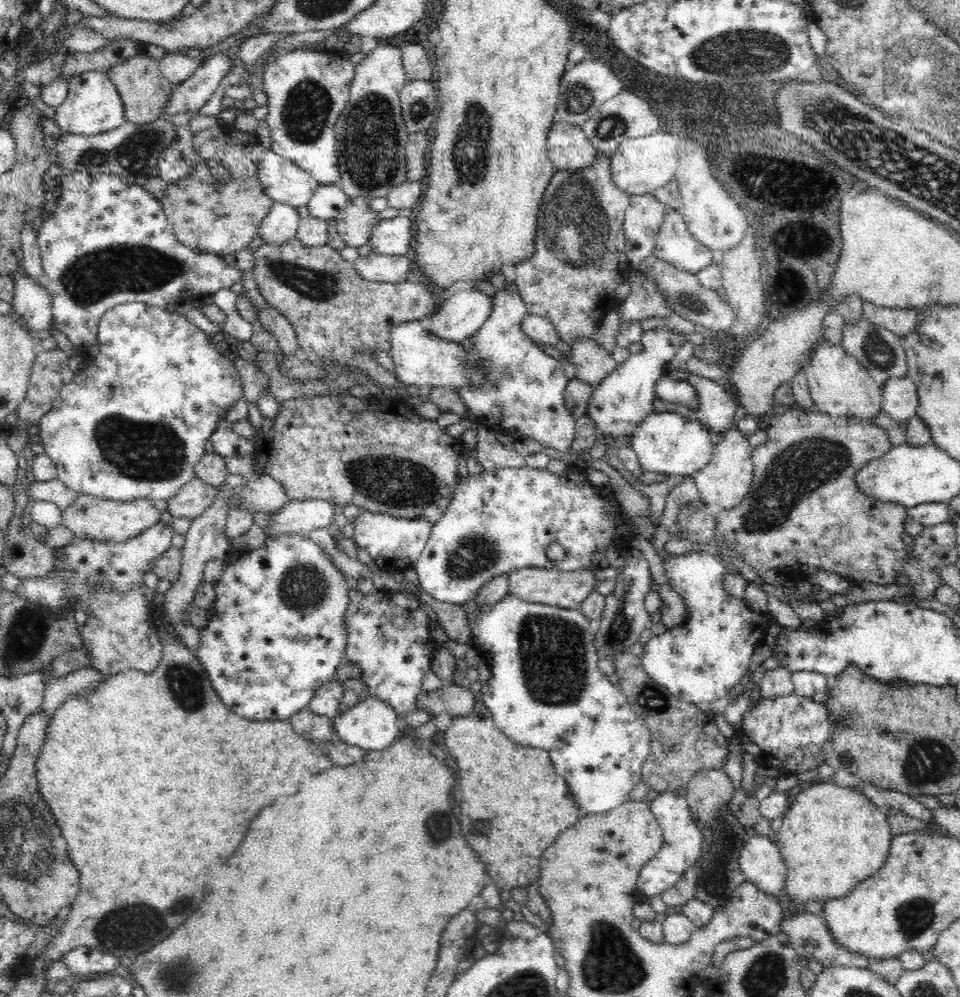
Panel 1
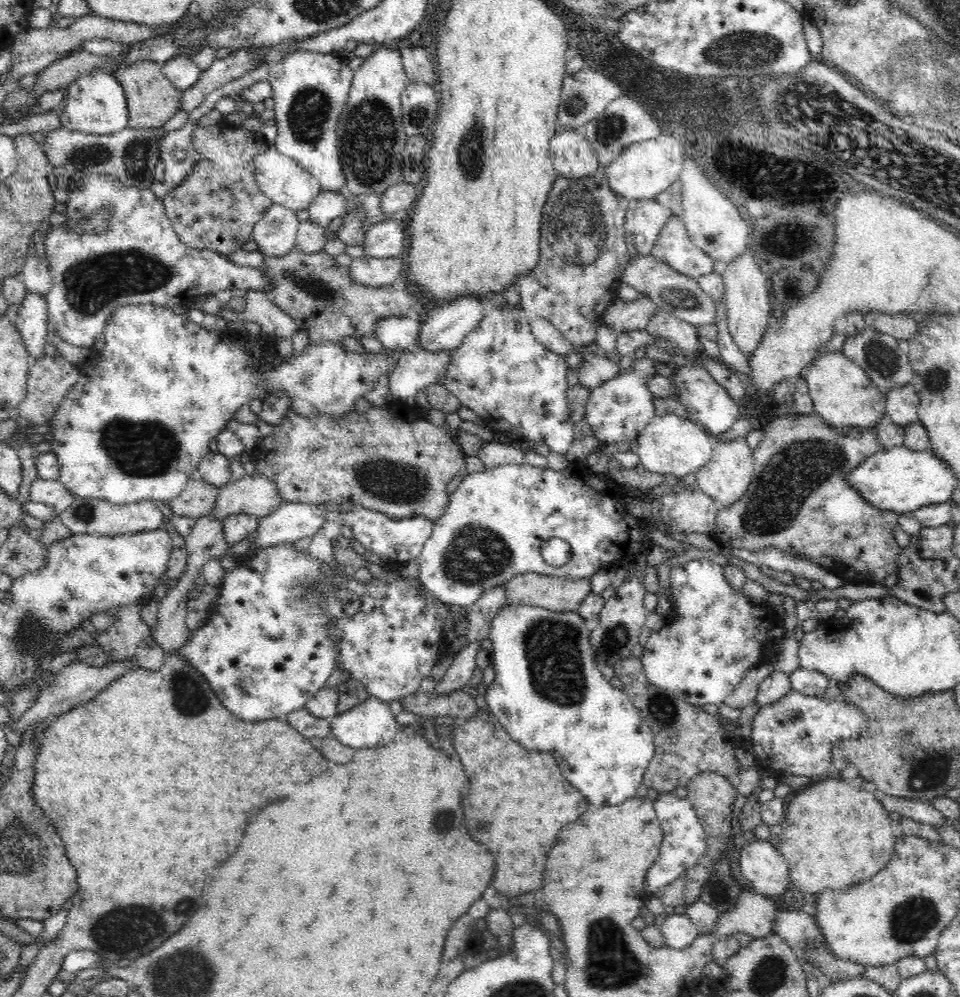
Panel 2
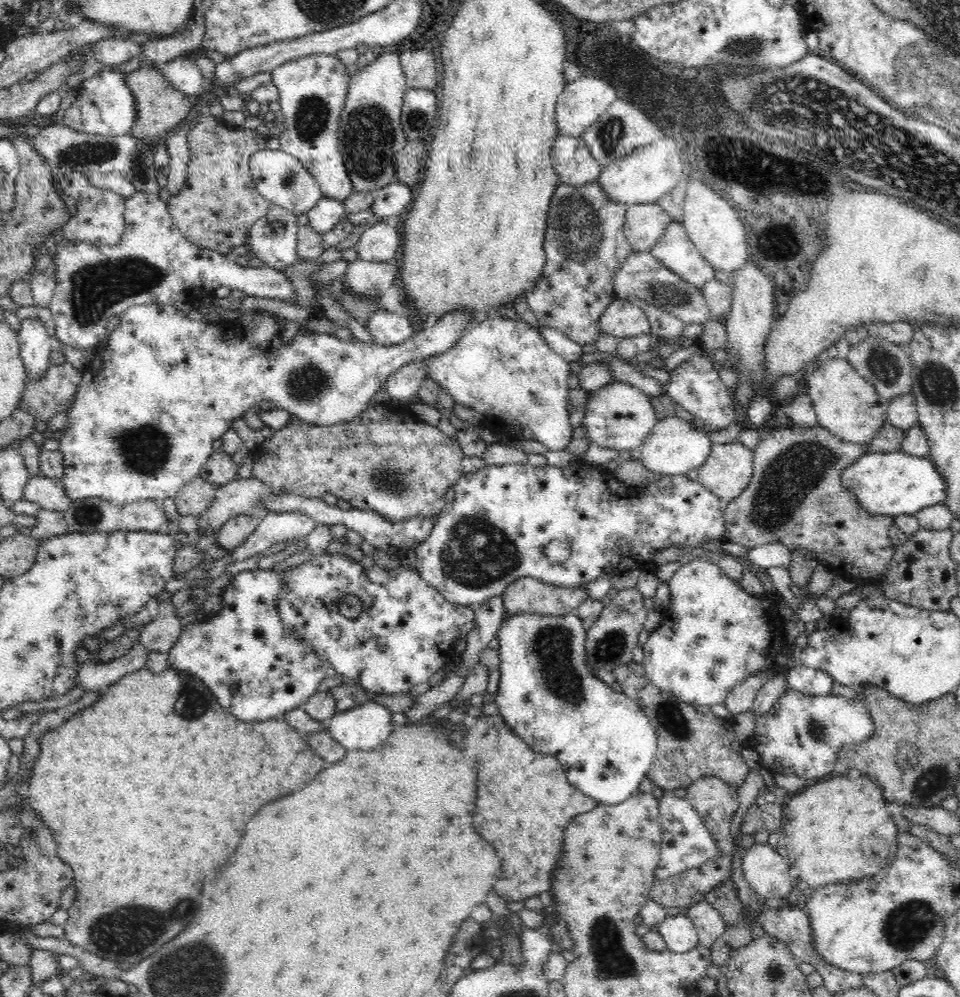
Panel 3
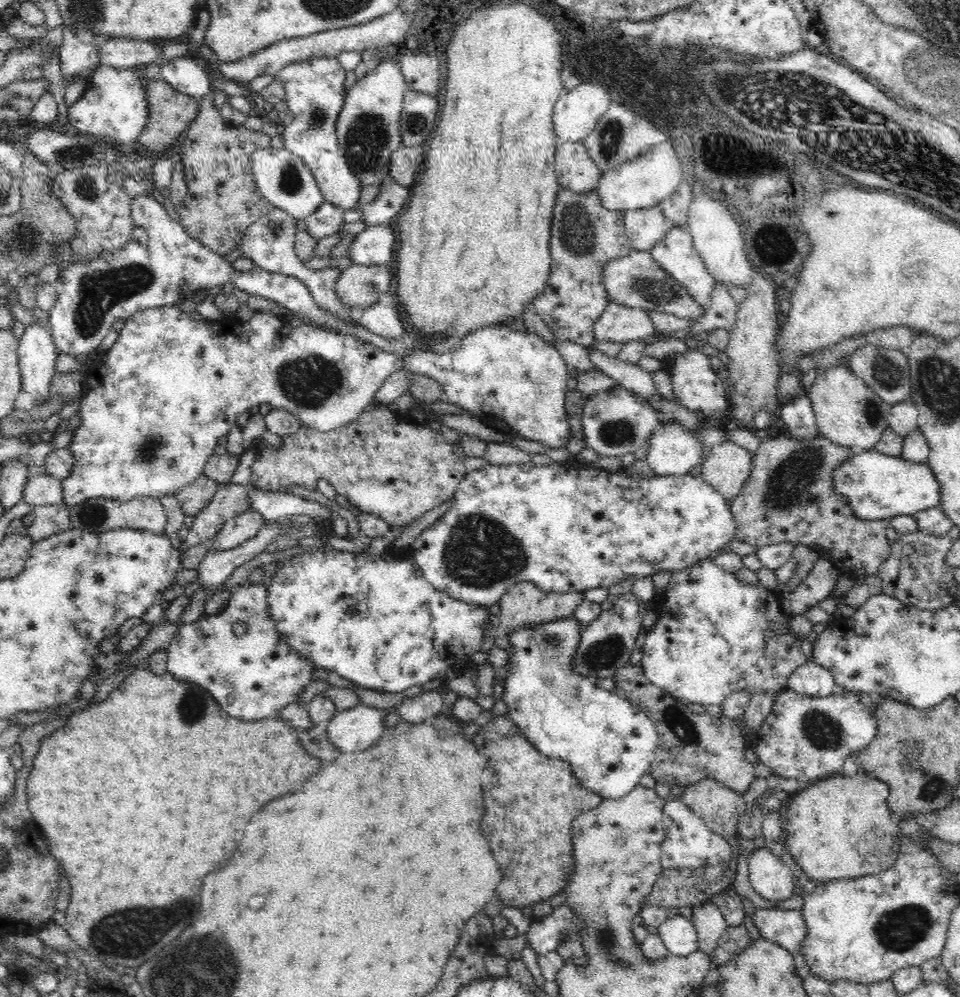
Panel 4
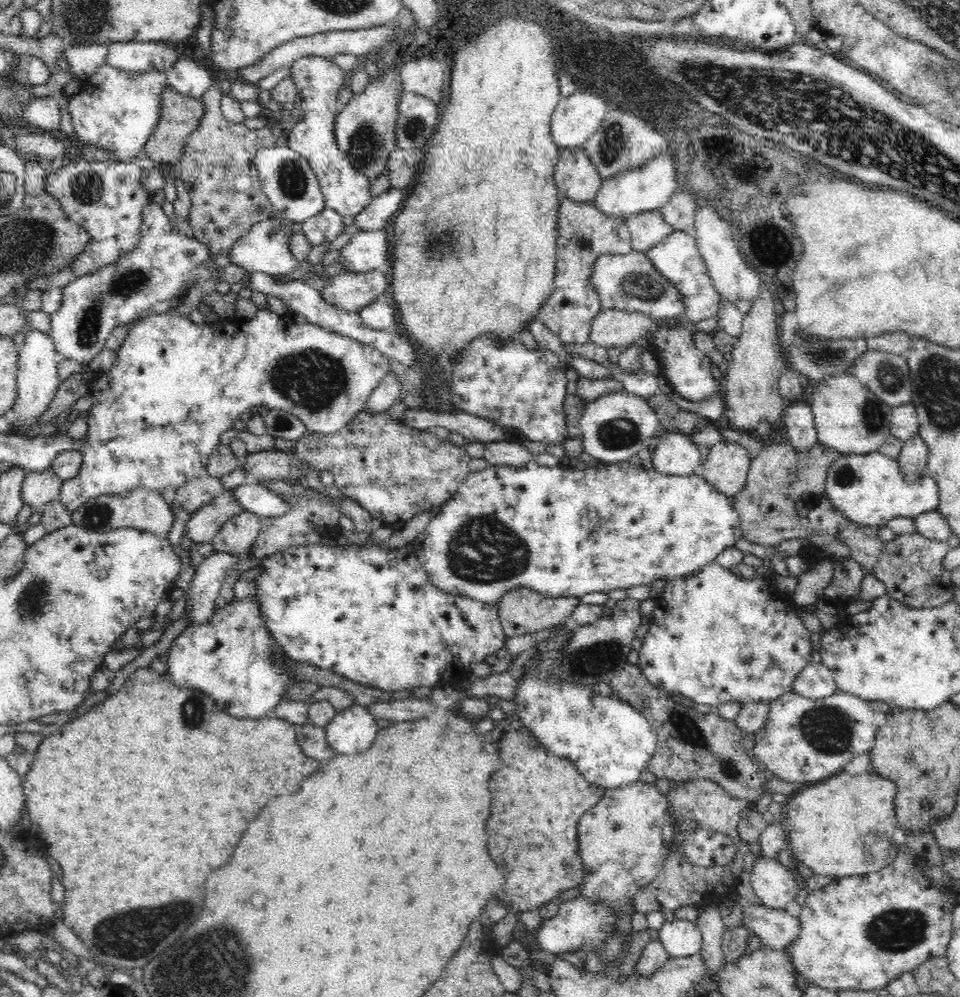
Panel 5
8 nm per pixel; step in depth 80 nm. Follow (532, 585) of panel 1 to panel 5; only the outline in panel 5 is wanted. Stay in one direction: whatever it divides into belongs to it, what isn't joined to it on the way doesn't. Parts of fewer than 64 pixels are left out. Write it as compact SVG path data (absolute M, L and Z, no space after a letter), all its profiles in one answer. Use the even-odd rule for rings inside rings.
M516 587L506 593L499 603L499 619L507 637L524 636L524 634L546 630L570 621L580 599L573 596L551 597L536 593L528 587Z

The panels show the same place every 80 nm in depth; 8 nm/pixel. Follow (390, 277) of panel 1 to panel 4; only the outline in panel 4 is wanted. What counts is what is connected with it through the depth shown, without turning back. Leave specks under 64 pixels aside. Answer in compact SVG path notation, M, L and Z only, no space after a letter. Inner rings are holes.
M352 264L340 274L336 291L342 303L361 311L390 293L390 266L361 266Z

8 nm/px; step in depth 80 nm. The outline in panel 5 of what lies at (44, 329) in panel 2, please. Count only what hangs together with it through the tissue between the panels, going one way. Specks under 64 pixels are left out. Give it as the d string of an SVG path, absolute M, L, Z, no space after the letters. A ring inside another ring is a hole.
M32 329L25 334L24 344L20 347L19 358L17 362L17 393L16 402L12 410L16 415L16 424L13 425L13 432L16 434L24 434L26 430L30 429L33 425L37 425L37 420L40 418L47 408L51 405L54 395L57 393L57 388L61 383L58 379L58 363L63 360L63 357L56 351L55 344L50 338L48 333L41 332L40 330Z

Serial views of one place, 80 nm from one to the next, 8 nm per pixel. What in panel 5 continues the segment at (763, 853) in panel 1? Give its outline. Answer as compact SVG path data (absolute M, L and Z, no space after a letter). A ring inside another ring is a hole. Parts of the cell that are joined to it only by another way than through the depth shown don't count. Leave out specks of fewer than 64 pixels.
M762 854L752 866L750 880L761 904L774 909L785 909L802 886L793 869L782 865L778 859L770 859Z

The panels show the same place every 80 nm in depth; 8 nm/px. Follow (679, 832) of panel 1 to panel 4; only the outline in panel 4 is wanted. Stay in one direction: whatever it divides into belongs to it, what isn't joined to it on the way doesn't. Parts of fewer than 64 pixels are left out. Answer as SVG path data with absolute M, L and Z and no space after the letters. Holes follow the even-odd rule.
M669 797L663 808L663 823L665 838L661 853L662 870L676 868L677 870L699 870L703 867L727 861L733 854L733 846L721 835L708 828L708 825L682 801L681 798Z

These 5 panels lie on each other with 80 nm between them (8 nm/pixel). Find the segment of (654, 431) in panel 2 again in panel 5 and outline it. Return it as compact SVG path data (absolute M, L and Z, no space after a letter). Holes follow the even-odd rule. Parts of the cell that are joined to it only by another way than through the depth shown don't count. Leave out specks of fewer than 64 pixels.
M667 431L657 437L658 444L648 464L658 472L670 476L688 476L703 462L705 451L690 439L690 435Z

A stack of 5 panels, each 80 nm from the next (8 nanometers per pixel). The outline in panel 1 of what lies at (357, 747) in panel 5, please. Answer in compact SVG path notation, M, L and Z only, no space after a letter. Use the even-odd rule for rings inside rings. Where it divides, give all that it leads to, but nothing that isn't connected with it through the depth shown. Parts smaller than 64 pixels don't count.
M369 696L357 706L336 716L333 726L336 735L343 741L346 741L346 743L356 745L367 751L380 751L388 748L390 744L400 738L401 732L396 726L398 718L392 706L382 700Z

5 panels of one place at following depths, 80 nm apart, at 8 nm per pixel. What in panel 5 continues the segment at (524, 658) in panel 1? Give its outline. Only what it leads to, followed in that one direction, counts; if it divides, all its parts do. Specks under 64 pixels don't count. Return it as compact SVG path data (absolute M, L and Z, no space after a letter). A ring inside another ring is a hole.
M558 625L555 626L555 634L545 641L538 642L530 650L533 658L541 661L537 667L524 671L517 679L517 687L514 690L516 696L513 700L516 704L516 713L513 715L519 718L524 727L530 729L534 739L538 739L546 750L560 758L572 761L590 784L608 791L636 783L656 752L657 733L643 714L618 697L602 696L592 690L592 686L570 683L564 679L558 681L550 677L550 672L556 670L560 664L562 648L568 644L568 640L570 640L570 631L567 632L562 629L562 625Z

